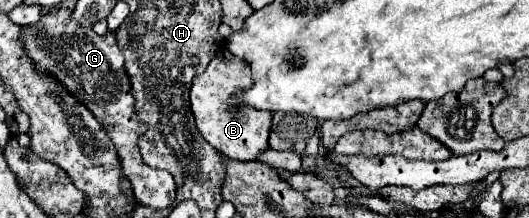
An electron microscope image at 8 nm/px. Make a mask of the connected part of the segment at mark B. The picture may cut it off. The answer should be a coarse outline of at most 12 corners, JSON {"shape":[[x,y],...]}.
{"shape":[[226,47],[194,77],[192,113],[222,155],[254,161],[272,115],[232,107],[252,83]]}

